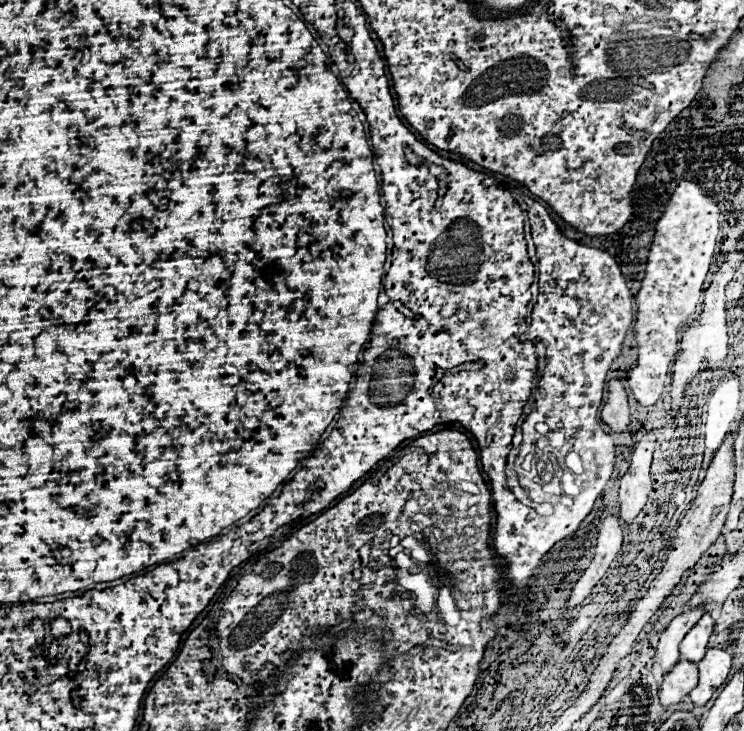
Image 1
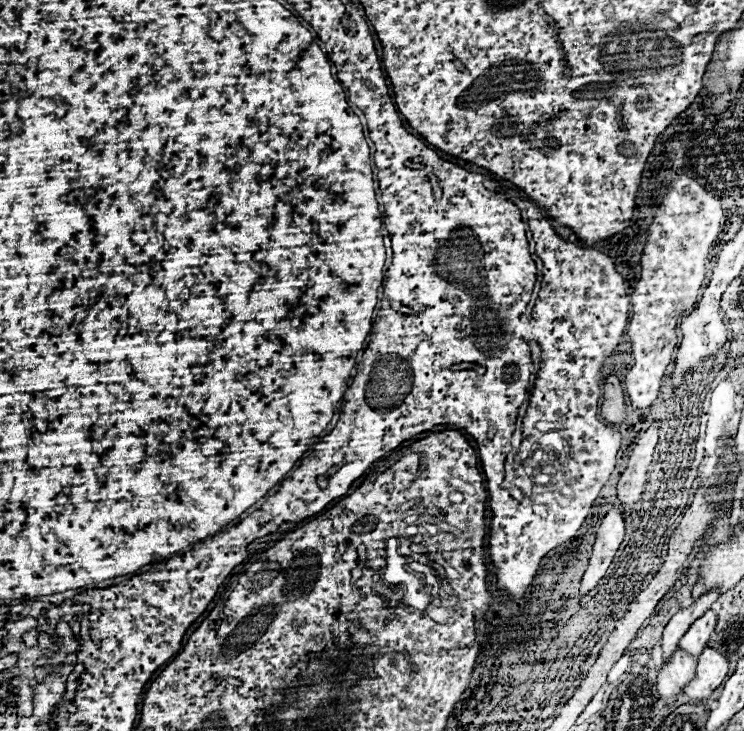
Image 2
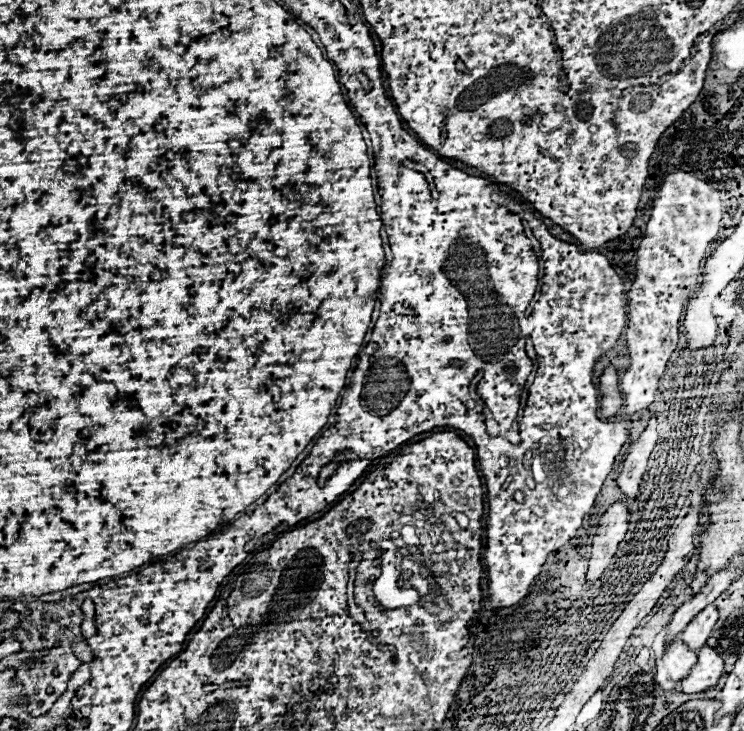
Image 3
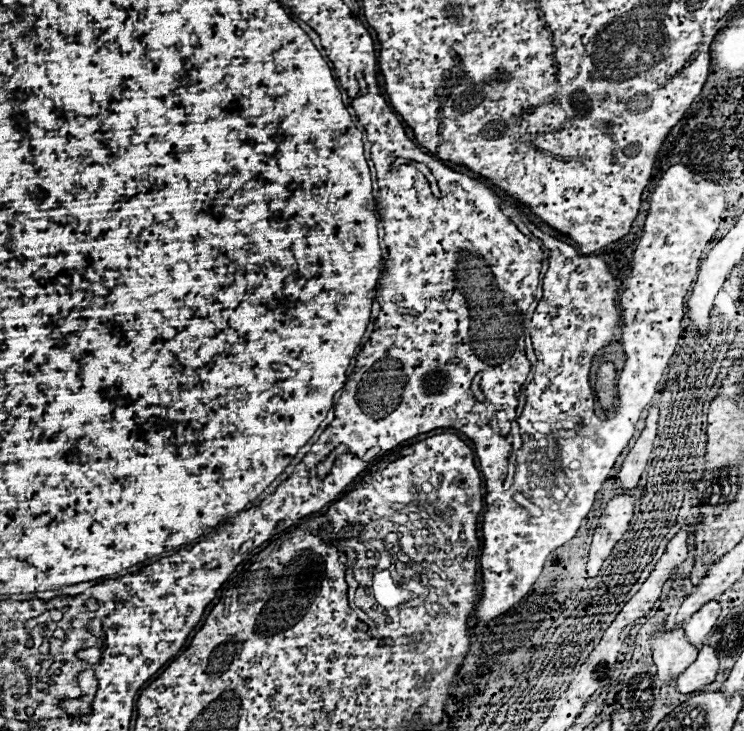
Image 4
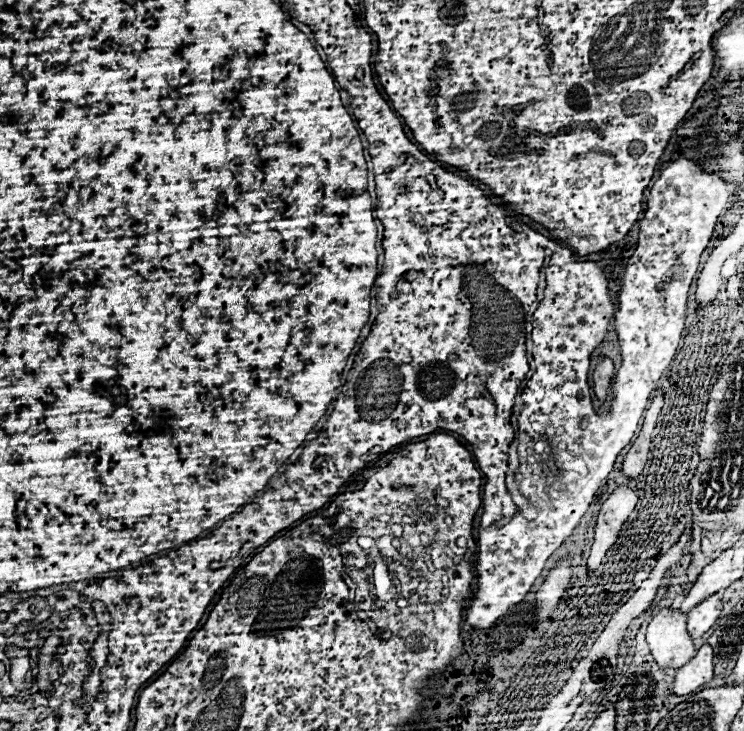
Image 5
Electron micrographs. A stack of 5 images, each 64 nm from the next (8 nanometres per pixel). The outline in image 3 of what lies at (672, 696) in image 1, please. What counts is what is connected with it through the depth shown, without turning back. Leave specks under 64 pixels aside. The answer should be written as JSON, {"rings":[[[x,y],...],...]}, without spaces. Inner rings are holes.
{"rings":[[[676,636],[666,648],[662,658],[656,660],[656,682],[662,690],[678,690],[680,680],[696,664],[696,652],[690,652],[680,636]]]}

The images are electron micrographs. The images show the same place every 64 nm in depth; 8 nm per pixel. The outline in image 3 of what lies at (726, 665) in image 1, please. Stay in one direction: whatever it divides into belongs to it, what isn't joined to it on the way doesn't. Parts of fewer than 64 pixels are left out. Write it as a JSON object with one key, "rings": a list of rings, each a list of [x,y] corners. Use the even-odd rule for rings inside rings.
{"rings":[[[704,646],[698,652],[698,662],[688,672],[688,676],[682,678],[682,682],[680,682],[682,692],[696,694],[696,692],[708,690],[710,686],[714,686],[718,682],[718,678],[722,676],[722,670],[724,670],[722,658],[710,646]]]}

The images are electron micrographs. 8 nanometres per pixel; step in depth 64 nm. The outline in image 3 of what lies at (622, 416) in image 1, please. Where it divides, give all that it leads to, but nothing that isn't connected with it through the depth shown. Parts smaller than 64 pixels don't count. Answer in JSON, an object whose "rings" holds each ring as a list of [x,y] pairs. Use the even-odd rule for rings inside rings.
{"rings":[[[612,366],[604,368],[602,376],[600,376],[600,384],[598,384],[598,390],[600,390],[600,412],[606,416],[606,418],[612,418],[618,414],[618,410],[622,408],[624,400],[622,400],[622,394],[620,394],[620,388],[618,388],[618,374]]]}

